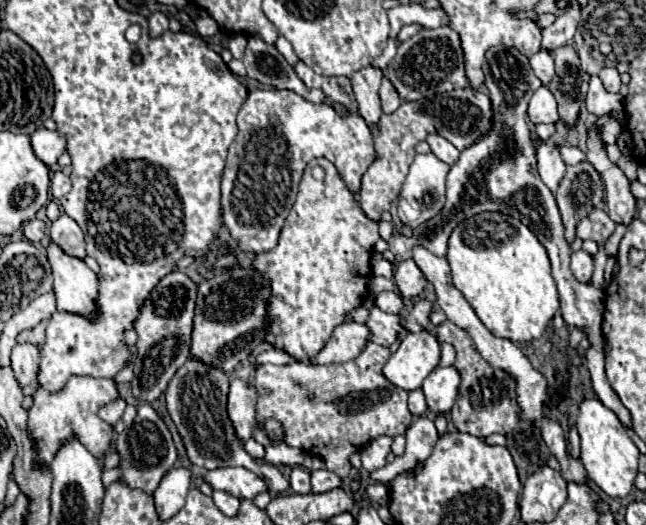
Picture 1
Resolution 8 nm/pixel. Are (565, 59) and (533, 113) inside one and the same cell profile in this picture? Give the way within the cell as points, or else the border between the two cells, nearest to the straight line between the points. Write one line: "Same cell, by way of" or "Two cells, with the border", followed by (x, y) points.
Two cells, with the border (548, 87), (550, 89), (550, 92), (552, 92), (552, 94), (554, 95), (555, 103), (557, 103), (559, 121)

